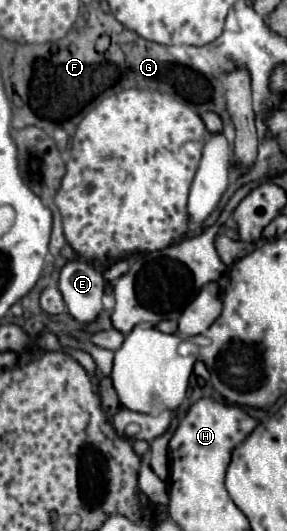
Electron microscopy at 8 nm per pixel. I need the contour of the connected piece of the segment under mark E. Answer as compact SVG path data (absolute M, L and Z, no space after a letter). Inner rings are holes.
M68 262L60 272L58 288L64 296L68 312L78 322L88 324L96 320L104 308L102 296L106 292L106 278L92 262Z

